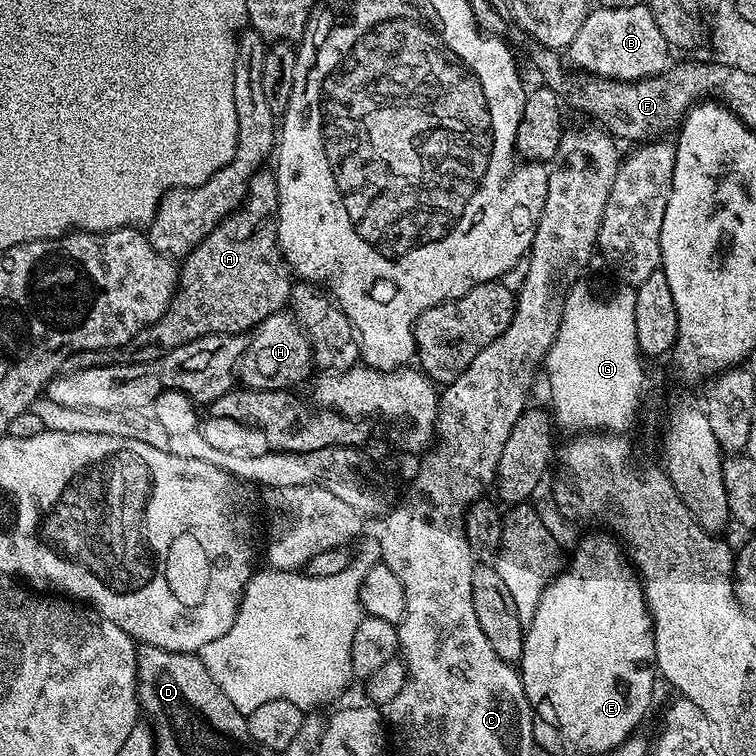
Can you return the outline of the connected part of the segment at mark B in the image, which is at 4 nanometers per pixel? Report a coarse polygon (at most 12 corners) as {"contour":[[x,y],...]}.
{"contour":[[644,2],[593,7],[566,49],[573,69],[659,76],[670,45]]}

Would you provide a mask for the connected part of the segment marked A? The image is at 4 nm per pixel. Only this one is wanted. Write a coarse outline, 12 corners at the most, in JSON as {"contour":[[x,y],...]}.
{"contour":[[275,171],[178,268],[166,314],[60,372],[150,362],[285,311]]}

